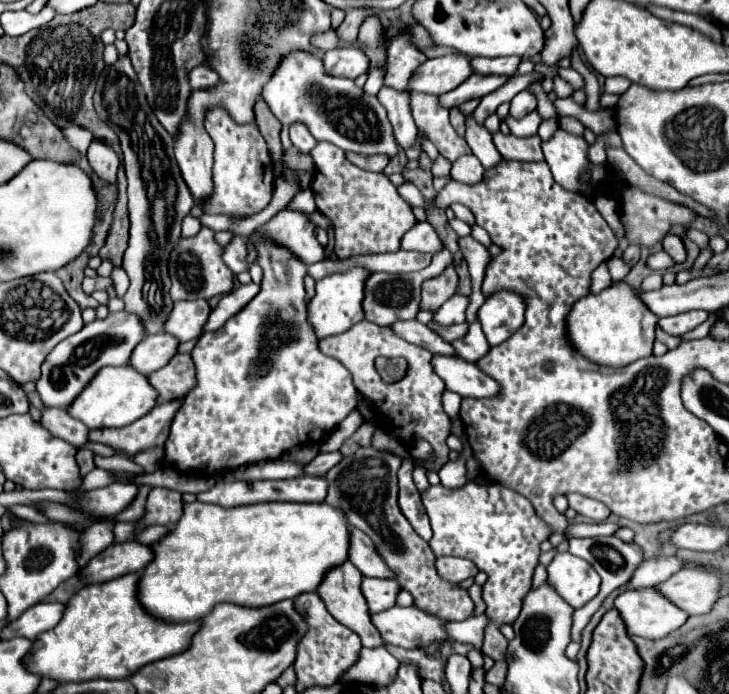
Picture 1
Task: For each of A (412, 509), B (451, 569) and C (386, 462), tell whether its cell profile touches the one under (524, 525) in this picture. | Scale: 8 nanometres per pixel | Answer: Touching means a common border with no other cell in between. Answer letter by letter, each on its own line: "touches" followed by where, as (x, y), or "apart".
A: touches (427, 515)
B: touches (461, 557)
C: touches (432, 549)

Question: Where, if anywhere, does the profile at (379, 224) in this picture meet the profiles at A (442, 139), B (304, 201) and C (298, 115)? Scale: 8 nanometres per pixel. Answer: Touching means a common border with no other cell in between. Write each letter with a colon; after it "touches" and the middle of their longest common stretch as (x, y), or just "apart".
A: apart
B: touches (314, 198)
C: touches (333, 145)

